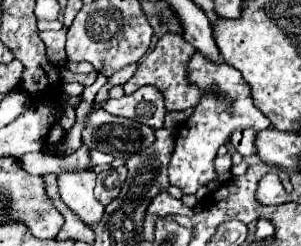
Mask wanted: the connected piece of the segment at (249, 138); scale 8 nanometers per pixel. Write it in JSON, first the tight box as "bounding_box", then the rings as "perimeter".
{"bounding_box":[230,129,256,156],"perimeter":[[[252,129],[235,130],[230,142],[242,156],[256,154],[256,132],[252,132]]]}

